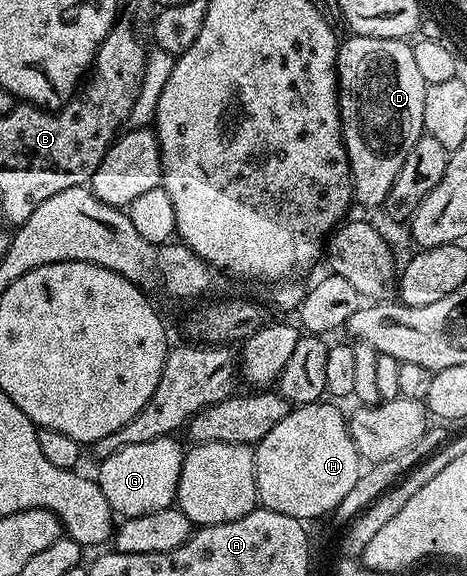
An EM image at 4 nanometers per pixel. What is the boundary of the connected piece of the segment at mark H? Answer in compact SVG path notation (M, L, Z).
M324 404L289 408L286 419L282 419L282 423L274 423L270 435L256 442L256 496L263 508L311 523L315 517L327 518L331 515L358 481L362 459L354 447L354 439L350 439L345 414L340 414L332 405Z

